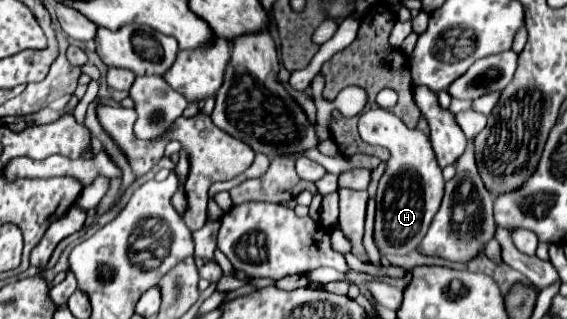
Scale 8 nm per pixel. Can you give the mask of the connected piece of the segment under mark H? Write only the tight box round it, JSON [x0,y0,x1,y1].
[359,109,443,255]

